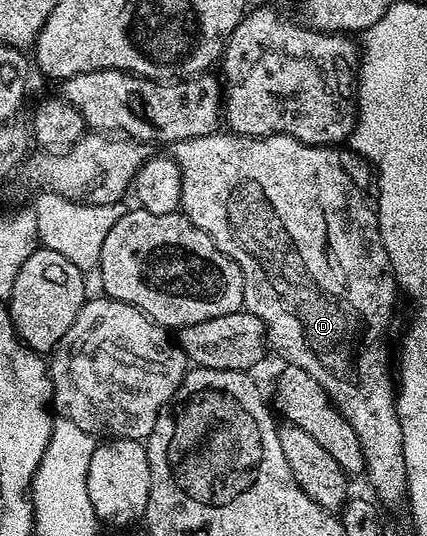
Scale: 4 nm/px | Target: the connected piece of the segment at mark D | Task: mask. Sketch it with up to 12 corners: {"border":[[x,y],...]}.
{"border":[[172,144],[244,310],[407,499],[399,288],[340,150]]}

